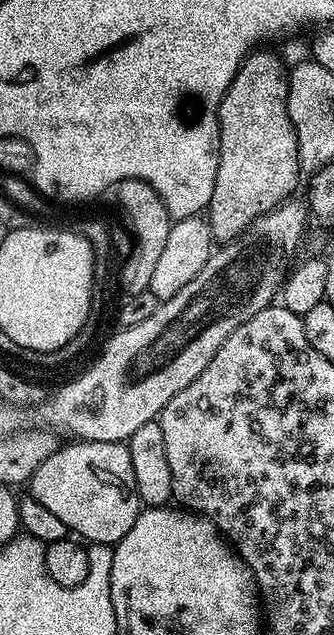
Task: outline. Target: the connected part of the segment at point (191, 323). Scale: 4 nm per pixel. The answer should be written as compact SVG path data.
M289 198L284 203L279 204L278 207L271 208L265 216L259 216L241 236L237 236L236 239L227 241L223 246L217 247L213 251L212 257L206 262L206 266L202 266L202 270L198 270L198 274L194 274L193 280L186 282L186 286L182 286L182 290L178 290L178 294L174 294L174 298L163 301L158 306L158 310L154 310L154 314L150 314L150 318L146 318L146 322L138 322L138 326L116 330L116 333L109 338L108 345L101 350L100 357L81 376L66 381L56 393L53 391L43 403L39 403L31 409L33 420L31 423L35 427L51 430L61 437L68 436L64 438L119 444L128 441L130 434L134 434L134 430L138 430L138 426L157 419L161 410L166 406L166 402L170 402L170 398L174 398L174 394L186 390L186 386L190 386L190 382L194 382L194 378L198 378L198 374L202 374L202 370L206 370L206 366L210 366L210 358L214 358L214 354L218 354L218 346L222 346L222 342L226 342L226 338L230 338L230 334L234 334L234 330L238 330L238 326L242 326L242 322L254 318L254 314L258 314L263 308L269 307L277 299L278 293L281 291L282 285L290 272L288 263L291 262L292 255L299 250L300 243L304 240L304 231L308 228L308 218L310 220L310 209L307 203L303 199L296 199Z

